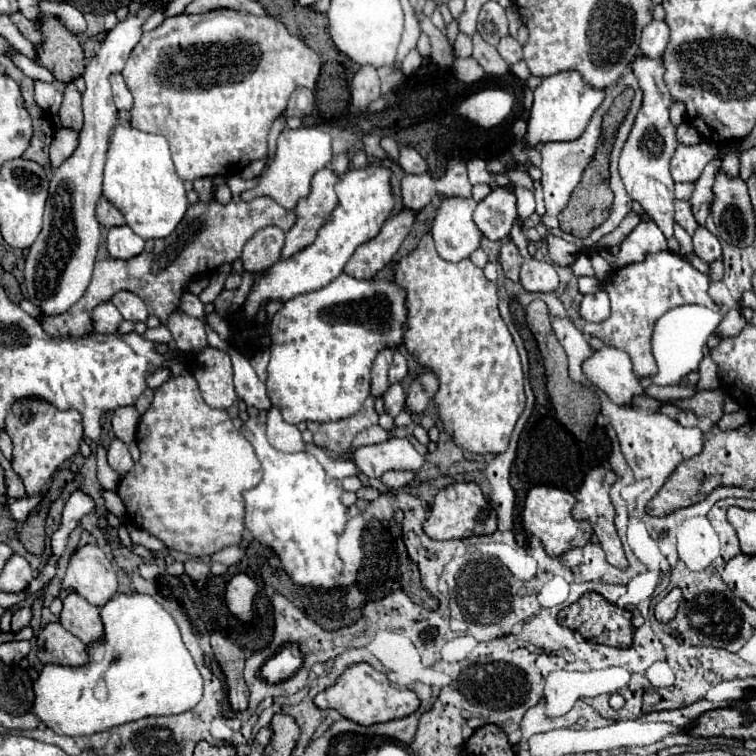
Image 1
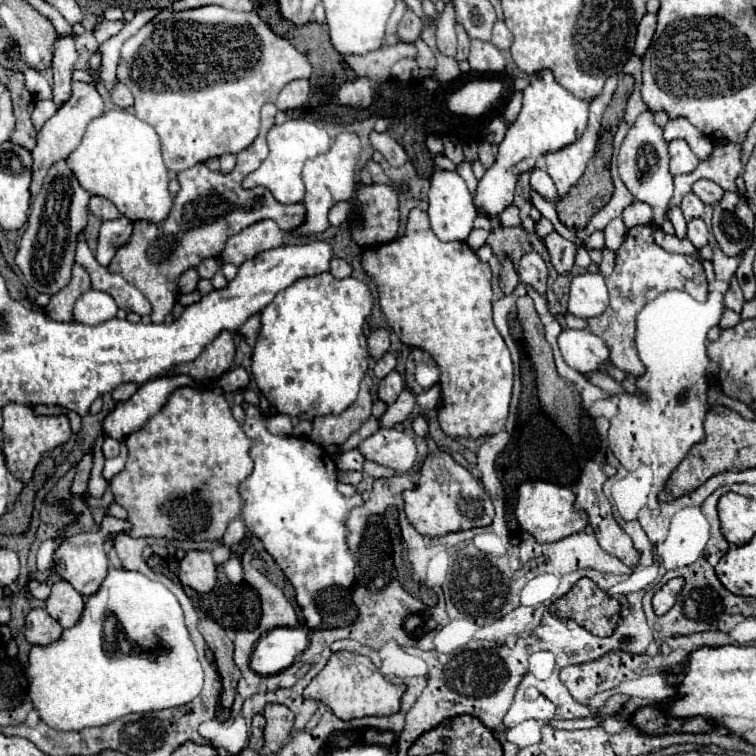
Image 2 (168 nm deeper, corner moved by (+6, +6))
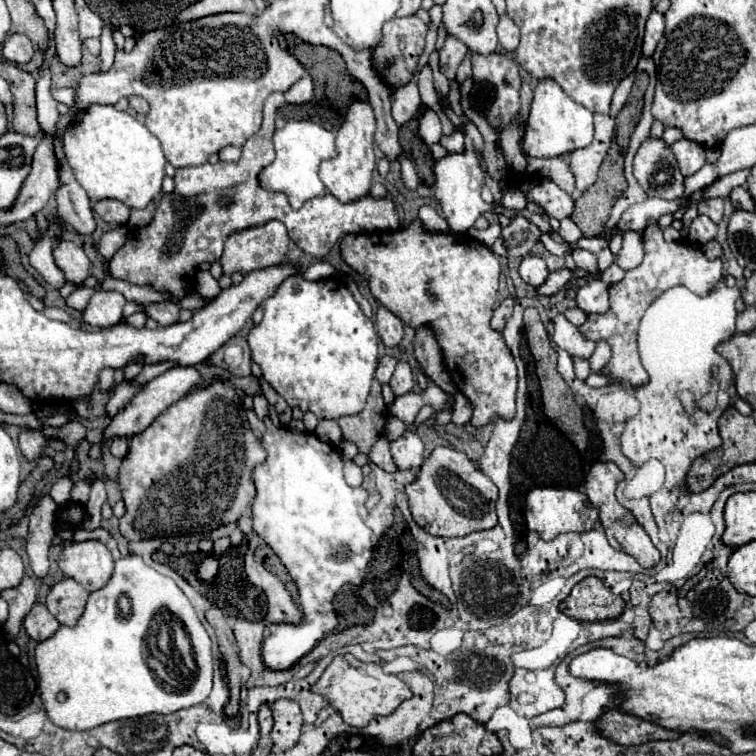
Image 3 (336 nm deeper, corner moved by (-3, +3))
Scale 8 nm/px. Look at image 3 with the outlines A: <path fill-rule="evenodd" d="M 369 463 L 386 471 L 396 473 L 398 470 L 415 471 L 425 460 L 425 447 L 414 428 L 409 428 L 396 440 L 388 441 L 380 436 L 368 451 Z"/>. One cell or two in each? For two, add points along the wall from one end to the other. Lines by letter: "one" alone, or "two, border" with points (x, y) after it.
A: two, border (390, 441), (389, 452), (394, 465), (398, 469)

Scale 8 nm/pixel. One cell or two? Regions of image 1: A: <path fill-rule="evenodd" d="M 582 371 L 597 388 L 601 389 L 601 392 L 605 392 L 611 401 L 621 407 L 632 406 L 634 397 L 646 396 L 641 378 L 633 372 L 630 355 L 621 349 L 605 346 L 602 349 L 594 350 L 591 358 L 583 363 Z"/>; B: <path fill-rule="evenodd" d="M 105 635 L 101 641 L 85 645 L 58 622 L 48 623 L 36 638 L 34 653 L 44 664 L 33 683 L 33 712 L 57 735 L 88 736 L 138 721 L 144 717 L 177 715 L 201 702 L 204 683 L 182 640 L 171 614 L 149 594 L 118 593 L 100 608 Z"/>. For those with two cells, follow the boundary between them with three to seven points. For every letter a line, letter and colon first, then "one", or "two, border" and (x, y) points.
A: one
B: two, border (88, 646), (86, 651), (89, 659), (82, 665), (44, 664)

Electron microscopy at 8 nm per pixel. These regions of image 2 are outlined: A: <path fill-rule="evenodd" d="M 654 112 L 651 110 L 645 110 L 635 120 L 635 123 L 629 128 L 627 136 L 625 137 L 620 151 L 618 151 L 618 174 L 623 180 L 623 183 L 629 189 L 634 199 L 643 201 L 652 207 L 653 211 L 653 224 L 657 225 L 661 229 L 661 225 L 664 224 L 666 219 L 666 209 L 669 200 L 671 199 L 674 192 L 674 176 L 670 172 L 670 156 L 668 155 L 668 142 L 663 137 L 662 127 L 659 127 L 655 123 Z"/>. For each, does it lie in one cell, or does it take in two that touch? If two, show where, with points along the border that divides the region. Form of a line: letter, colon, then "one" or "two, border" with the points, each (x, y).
A: one

